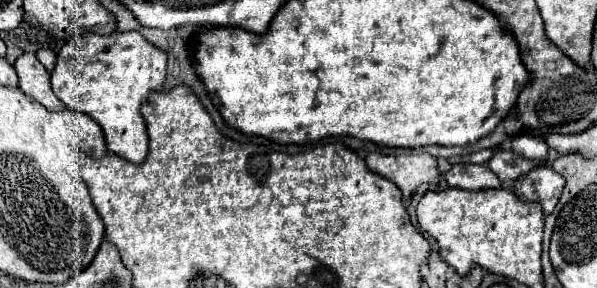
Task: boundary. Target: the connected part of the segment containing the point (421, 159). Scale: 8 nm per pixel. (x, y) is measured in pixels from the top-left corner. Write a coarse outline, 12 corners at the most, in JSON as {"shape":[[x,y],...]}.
{"shape":[[369,153],[373,173],[393,181],[405,201],[421,183],[439,181],[429,153]]}

